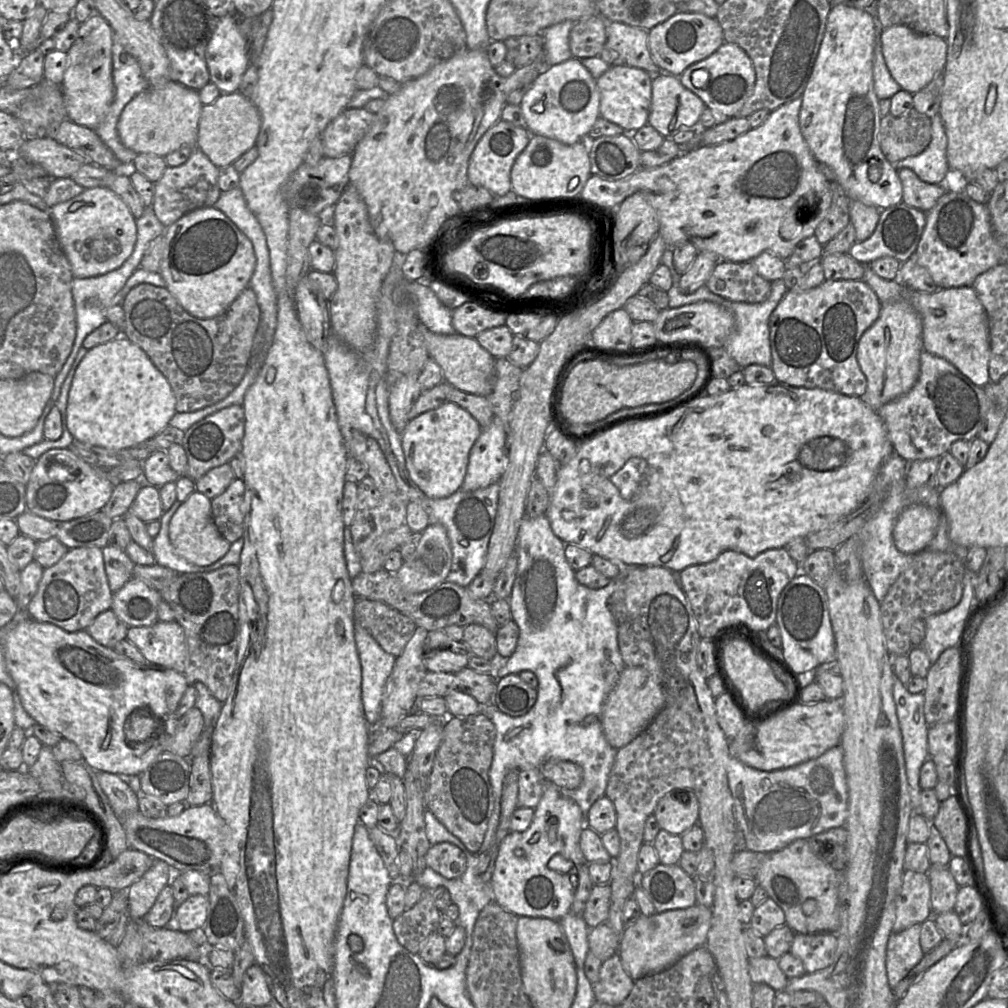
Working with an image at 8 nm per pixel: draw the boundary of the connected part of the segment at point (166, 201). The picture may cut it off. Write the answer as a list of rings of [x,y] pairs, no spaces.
[[[198,148],[189,159],[175,167],[167,166],[161,178],[155,182],[153,210],[165,227],[169,227],[183,215],[198,208],[214,206],[221,190],[218,184],[219,168]]]

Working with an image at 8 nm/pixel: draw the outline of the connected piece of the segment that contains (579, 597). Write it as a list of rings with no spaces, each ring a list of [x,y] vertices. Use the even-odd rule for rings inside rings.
[[[545,515],[525,516],[519,526],[515,553],[518,559],[515,581],[508,598],[512,620],[519,627],[519,637],[514,653],[497,672],[497,678],[508,674],[532,671],[538,680],[537,700],[533,707],[522,716],[510,716],[496,706],[490,719],[496,729],[494,753],[489,770],[489,779],[494,795],[494,809],[488,823],[480,853],[493,844],[500,823],[501,797],[506,775],[512,770],[540,769],[549,760],[566,760],[580,765],[583,769],[582,783],[576,789],[560,788],[563,796],[574,800],[583,814],[587,816],[592,804],[605,796],[608,777],[613,766],[617,749],[606,740],[600,723],[603,703],[616,685],[626,667],[618,647],[617,624],[609,607],[609,599],[621,585],[625,575],[637,566],[622,566],[621,573],[600,589],[591,589],[580,584],[575,571],[565,557],[566,544],[552,531]]]

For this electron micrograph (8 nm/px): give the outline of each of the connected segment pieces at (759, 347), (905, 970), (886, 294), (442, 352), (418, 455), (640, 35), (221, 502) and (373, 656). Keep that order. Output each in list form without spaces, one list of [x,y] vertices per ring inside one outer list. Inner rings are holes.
[[[673,248],[665,249],[661,258],[661,263],[668,267],[672,276],[672,287],[667,291],[669,308],[679,308],[700,301],[710,301],[725,307],[733,314],[735,320],[733,331],[724,346],[727,353],[742,369],[751,364],[758,364],[766,367],[771,366],[772,356],[769,339],[769,317],[787,292],[787,288],[782,278],[771,282],[770,294],[763,302],[733,302],[712,293],[706,285],[701,286],[691,294],[683,294],[679,287],[681,275],[677,273],[673,262]]]
[[[921,924],[892,933],[886,948],[886,972],[892,990],[920,962],[924,953],[920,946]]]
[[[865,266],[863,281],[875,292],[881,304],[904,301],[921,316],[923,349],[946,359],[974,384],[984,387],[989,381],[991,355],[989,324],[986,311],[976,291],[970,286],[939,288],[933,293],[913,290],[898,278],[886,280]]]
[[[421,322],[419,331],[429,357],[442,370],[443,381],[463,392],[478,396],[487,397],[492,392],[496,382],[495,358],[483,349],[475,338],[462,336],[457,333],[452,335],[436,334],[427,329]]]
[[[445,402],[409,420],[401,433],[401,445],[410,478],[429,498],[455,493],[464,481],[470,450],[481,431],[472,415],[453,402]]]
[[[608,22],[607,39],[599,55],[610,66],[629,66],[659,75],[648,47],[649,31],[619,22]]]
[[[235,478],[222,494],[211,499],[213,521],[221,535],[230,544],[244,534],[244,492],[244,481]]]
[[[355,622],[355,642],[362,671],[362,703],[368,724],[379,725],[383,695],[396,657],[381,648],[371,634]]]

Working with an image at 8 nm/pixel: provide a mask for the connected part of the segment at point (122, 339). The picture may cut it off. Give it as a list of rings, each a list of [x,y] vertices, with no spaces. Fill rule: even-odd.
[[[124,335],[88,350],[80,362],[68,396],[67,428],[75,441],[106,449],[129,449],[153,439],[176,413],[176,398],[166,377],[148,355]]]

